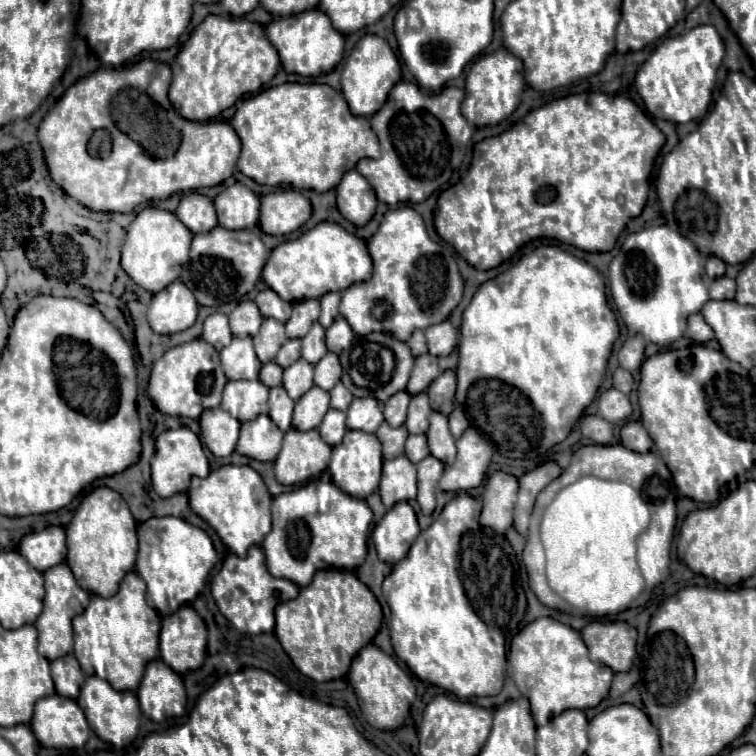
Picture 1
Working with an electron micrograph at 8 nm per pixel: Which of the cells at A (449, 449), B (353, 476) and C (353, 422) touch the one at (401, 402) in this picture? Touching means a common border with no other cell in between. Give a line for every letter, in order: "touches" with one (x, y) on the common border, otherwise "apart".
A: apart
B: apart
C: touches (383, 410)

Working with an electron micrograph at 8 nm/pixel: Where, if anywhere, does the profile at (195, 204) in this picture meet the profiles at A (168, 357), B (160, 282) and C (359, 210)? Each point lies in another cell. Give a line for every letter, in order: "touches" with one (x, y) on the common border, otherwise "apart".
A: apart
B: touches (183, 223)
C: apart

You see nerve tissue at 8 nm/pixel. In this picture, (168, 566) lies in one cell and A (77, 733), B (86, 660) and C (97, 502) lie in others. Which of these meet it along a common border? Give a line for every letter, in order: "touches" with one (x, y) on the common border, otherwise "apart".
A: apart
B: touches (145, 593)
C: touches (137, 546)

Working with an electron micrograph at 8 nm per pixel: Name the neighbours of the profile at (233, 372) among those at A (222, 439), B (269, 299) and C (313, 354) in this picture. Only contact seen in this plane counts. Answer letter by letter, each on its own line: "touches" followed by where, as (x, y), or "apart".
A: apart
B: apart
C: apart

